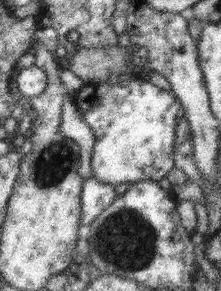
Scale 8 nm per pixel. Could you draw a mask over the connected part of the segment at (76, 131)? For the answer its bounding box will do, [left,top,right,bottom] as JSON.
[58,95,94,179]

